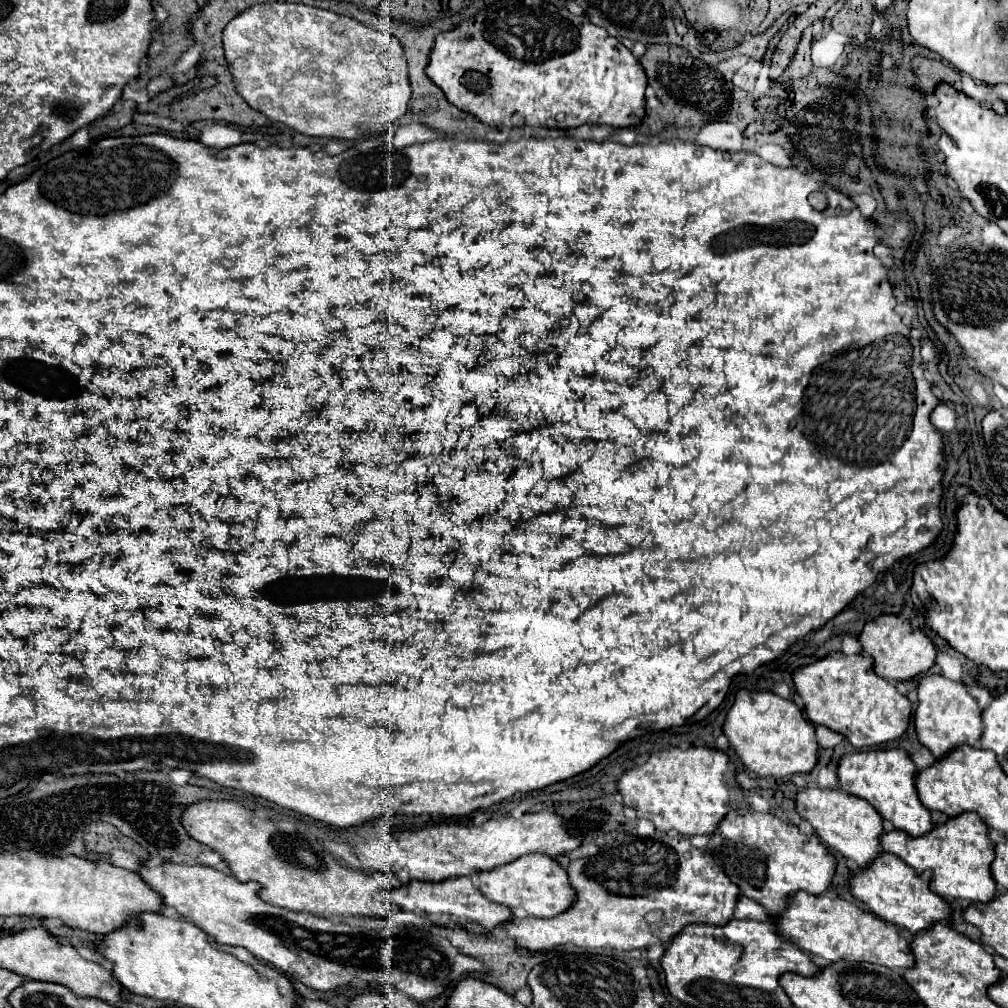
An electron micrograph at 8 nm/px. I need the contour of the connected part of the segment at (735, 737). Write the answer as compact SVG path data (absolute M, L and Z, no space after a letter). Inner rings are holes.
M740 689L726 715L722 733L728 737L742 765L762 777L770 775L780 779L792 773L808 773L818 759L814 725L804 717L794 701L782 699L772 691Z

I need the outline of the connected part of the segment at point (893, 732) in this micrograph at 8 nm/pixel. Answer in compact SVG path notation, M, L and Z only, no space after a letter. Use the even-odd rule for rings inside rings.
M830 653L818 661L814 661L812 665L804 665L798 667L792 675L794 685L796 685L796 693L804 703L806 715L810 717L812 723L818 725L826 725L838 733L842 733L854 747L862 749L862 747L874 747L892 739L898 739L910 721L910 713L912 713L912 705L910 701L900 695L896 691L896 687L888 681L884 681L882 677L878 677L872 669L872 659L866 655L842 655L842 653Z

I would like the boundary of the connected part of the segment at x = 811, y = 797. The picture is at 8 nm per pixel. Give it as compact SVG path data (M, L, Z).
M806 787L796 795L796 811L802 819L810 821L816 835L832 849L842 853L844 857L852 859L858 867L866 867L872 859L882 851L880 849L880 833L882 833L882 817L876 809L842 789L818 789Z

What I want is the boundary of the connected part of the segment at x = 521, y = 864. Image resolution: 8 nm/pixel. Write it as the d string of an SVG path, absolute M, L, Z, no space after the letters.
M528 853L508 865L500 865L492 871L480 871L476 873L480 891L506 907L520 907L532 917L554 917L568 909L568 905L574 901L574 889L568 883L566 871L544 853Z

